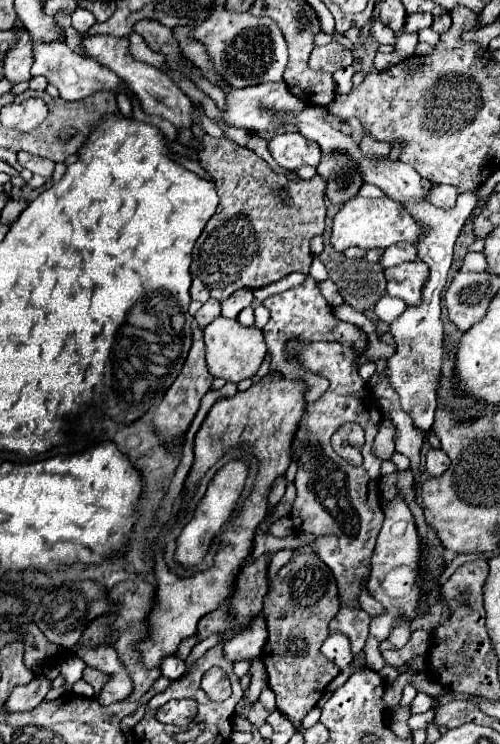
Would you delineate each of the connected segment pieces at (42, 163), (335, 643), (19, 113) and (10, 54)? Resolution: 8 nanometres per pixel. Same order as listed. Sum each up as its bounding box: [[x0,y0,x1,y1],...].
[[17,152,55,178],[321,632,353,670],[1,98,47,132],[5,26,33,84]]

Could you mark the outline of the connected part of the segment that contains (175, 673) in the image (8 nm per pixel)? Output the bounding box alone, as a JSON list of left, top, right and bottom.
[161,656,187,680]

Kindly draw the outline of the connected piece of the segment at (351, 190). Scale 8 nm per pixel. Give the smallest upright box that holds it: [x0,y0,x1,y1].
[317,152,363,204]

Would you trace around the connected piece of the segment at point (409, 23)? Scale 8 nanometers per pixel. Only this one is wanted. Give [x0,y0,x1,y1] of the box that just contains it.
[405,14,433,32]

